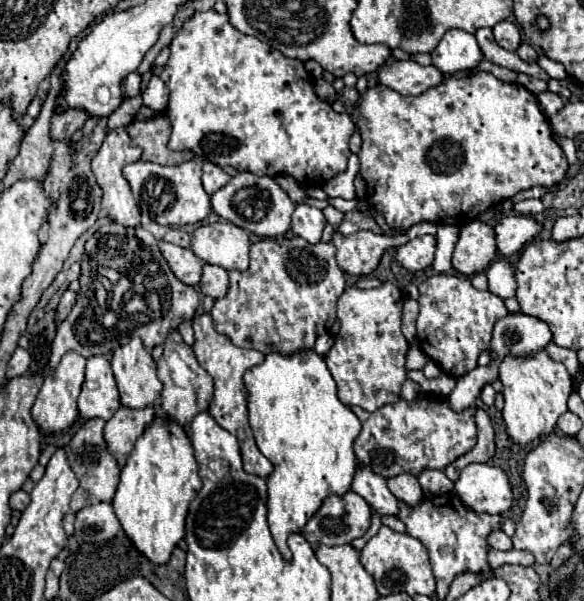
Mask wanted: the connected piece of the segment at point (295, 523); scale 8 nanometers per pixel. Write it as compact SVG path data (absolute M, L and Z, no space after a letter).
M301 349L293 355L271 353L261 365L249 369L243 381L249 389L249 425L253 429L257 447L275 467L267 477L267 523L283 559L291 561L287 537L303 531L311 515L319 511L325 497L345 495L351 489L351 479L355 473L353 441L355 435L359 435L359 419L337 399L335 379L327 369L325 359L313 349Z

